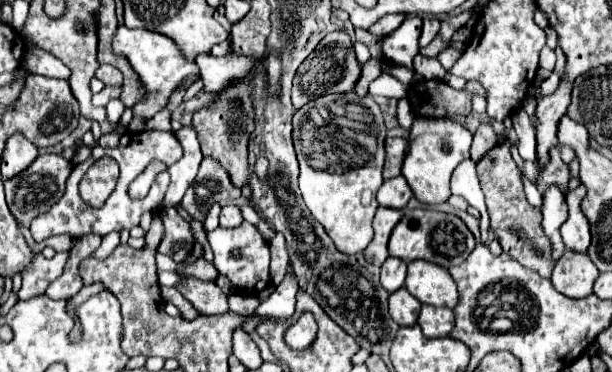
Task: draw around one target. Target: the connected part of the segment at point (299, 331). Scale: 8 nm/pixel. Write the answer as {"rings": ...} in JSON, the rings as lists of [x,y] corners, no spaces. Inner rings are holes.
{"rings":[[[305,312],[289,327],[284,339],[290,348],[304,350],[308,344],[312,344],[312,340],[315,340],[317,331],[318,326],[313,314]]]}

